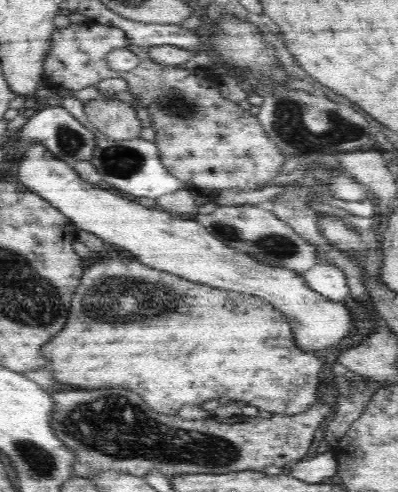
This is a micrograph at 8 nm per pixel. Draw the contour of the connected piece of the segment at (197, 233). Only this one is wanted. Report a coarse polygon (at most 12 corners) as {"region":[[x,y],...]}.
{"region":[[40,142],[21,182],[155,270],[264,298],[303,351],[356,332],[302,273],[89,184]]}

